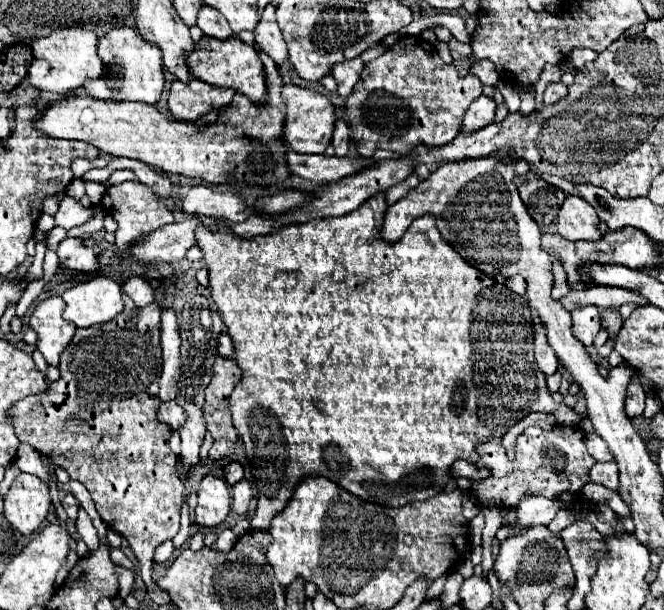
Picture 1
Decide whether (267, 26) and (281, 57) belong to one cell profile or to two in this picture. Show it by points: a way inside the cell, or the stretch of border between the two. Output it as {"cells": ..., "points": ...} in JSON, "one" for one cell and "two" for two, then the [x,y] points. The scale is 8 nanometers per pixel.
{"cells":"one","points":[[267,38]]}

